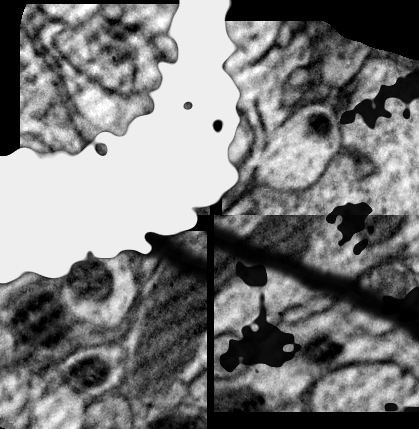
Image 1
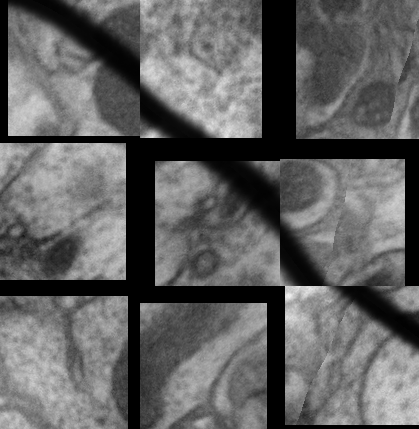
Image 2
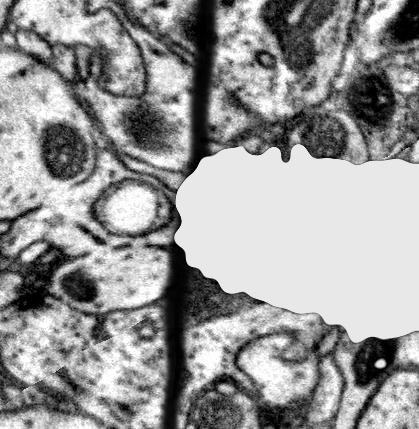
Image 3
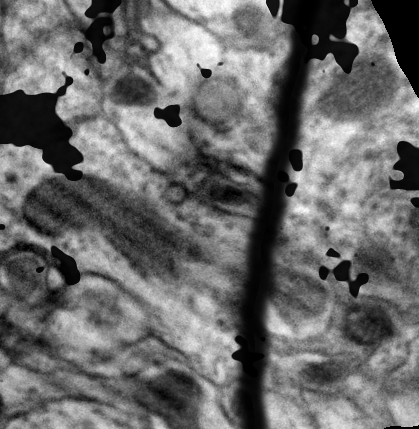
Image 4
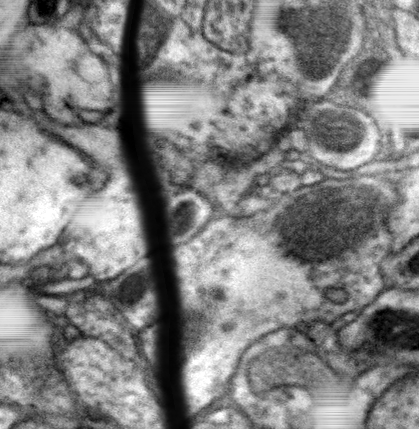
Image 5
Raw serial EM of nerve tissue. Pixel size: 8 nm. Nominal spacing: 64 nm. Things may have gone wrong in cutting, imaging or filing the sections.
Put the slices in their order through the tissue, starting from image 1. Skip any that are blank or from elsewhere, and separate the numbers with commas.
1, 3, 4, 2, 5

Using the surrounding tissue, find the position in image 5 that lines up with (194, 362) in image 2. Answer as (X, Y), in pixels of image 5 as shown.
(203, 358)

